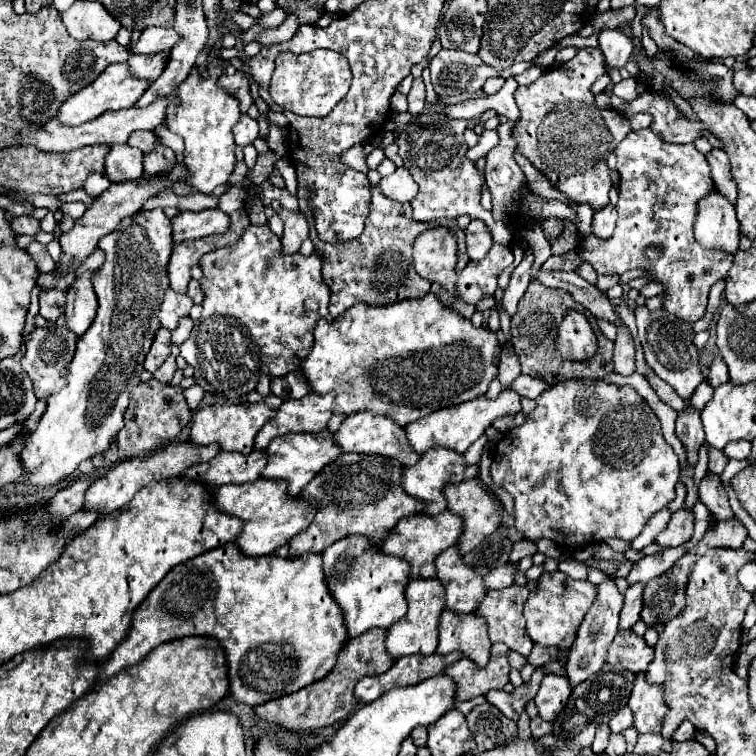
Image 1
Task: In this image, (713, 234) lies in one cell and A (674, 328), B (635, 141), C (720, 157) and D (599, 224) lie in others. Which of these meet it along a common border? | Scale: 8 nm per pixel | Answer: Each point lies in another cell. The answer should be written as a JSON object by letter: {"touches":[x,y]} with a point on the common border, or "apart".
{"A":"apart","B":{"touches":[694,234]},"C":{"touches":[724,195]},"D":"apart"}

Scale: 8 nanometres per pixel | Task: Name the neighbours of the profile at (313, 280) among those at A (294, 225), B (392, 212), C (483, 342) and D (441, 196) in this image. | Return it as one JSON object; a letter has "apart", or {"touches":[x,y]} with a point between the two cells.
{"A":{"touches":[282,252]},"B":{"touches":[326,283]},"C":{"touches":[313,340]},"D":"apart"}

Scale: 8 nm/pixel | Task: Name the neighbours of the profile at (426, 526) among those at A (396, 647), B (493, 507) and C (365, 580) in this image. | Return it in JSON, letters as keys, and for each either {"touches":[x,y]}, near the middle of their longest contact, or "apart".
{"A":{"touches":[422,579]},"B":{"touches":[461,525]},"C":{"touches":[396,559]}}

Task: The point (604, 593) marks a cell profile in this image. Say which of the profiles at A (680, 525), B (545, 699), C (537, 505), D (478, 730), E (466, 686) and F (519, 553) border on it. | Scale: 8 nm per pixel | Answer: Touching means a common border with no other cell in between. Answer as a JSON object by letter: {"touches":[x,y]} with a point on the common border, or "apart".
{"A":"apart","B":{"touches":[569,681]},"C":"apart","D":"apart","E":"apart","F":"apart"}

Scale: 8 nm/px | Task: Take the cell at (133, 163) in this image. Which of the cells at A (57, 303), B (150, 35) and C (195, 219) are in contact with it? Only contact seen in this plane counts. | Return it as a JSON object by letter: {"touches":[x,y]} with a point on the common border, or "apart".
{"A":"apart","B":"apart","C":"apart"}

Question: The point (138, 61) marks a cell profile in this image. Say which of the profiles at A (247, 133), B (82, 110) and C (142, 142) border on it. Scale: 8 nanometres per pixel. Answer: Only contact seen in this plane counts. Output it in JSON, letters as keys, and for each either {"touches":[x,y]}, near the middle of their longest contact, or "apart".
{"A":"apart","B":{"touches":[136,76]},"C":"apart"}

